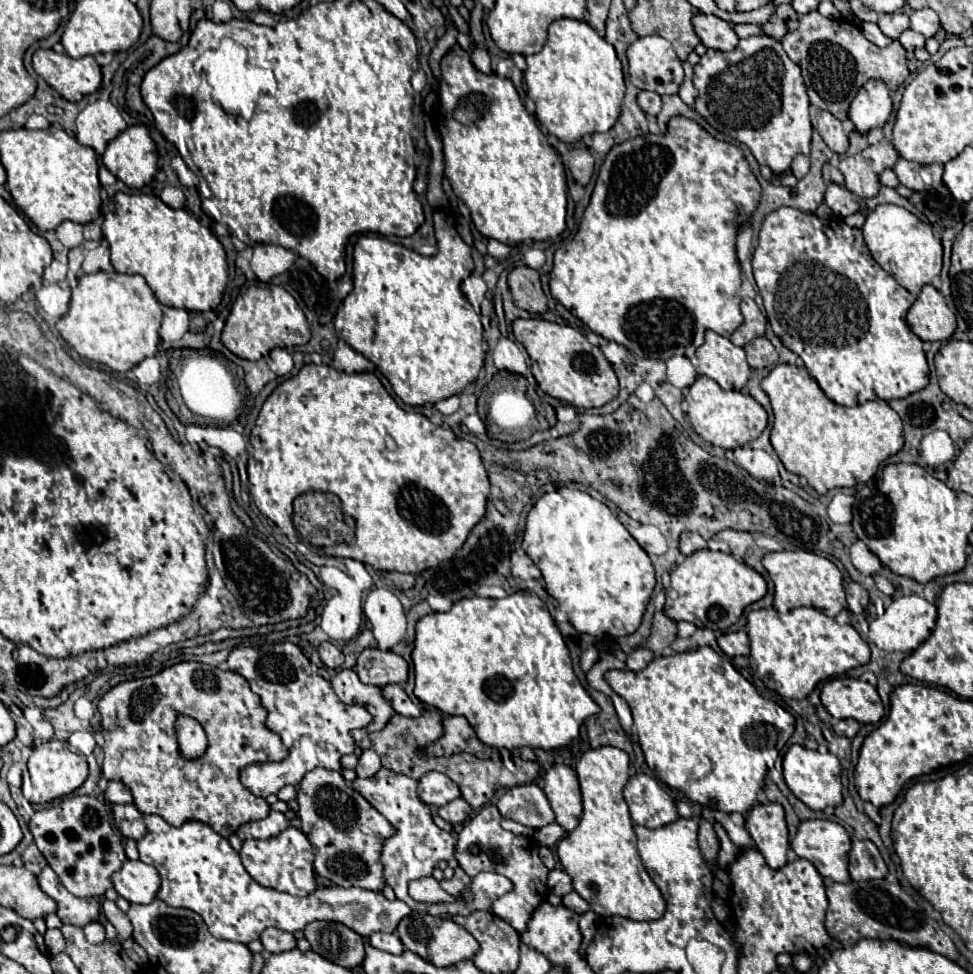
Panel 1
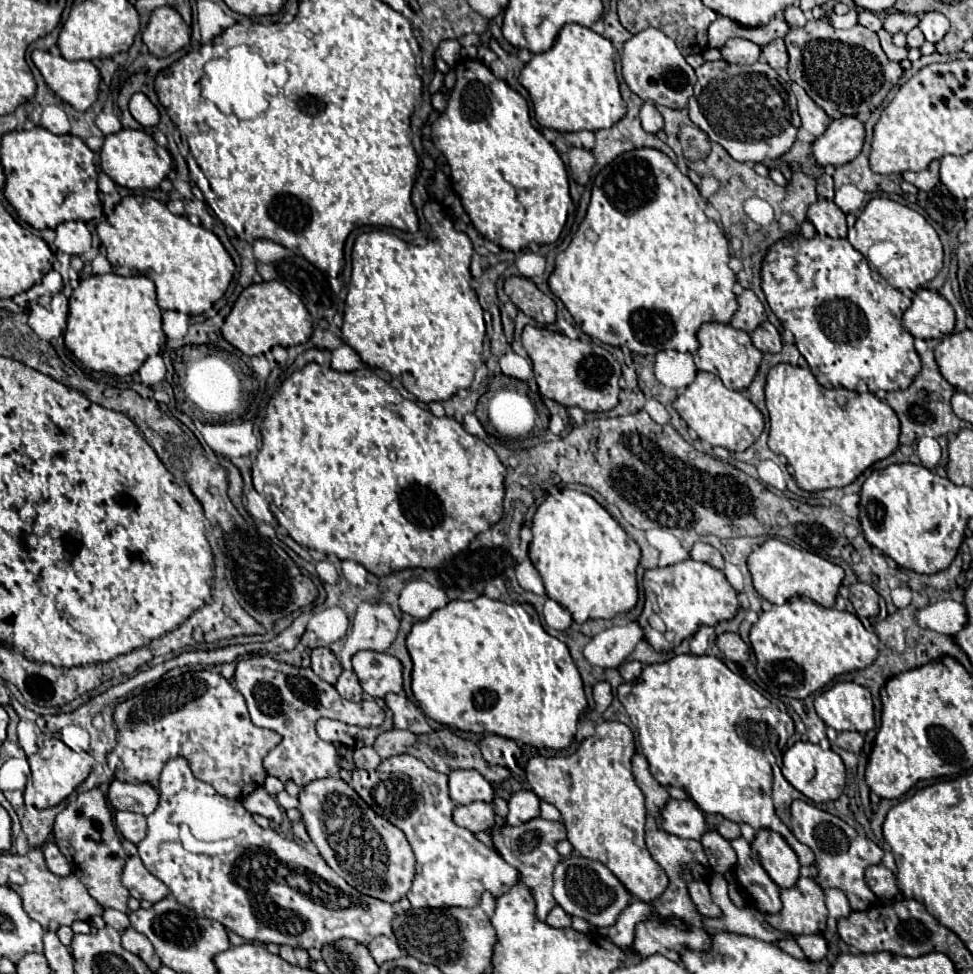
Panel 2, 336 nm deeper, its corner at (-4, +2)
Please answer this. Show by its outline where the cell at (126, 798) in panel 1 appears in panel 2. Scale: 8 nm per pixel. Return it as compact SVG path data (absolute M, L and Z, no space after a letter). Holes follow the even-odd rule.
M113 780L107 794L115 810L129 810L149 816L159 804L159 792L149 784L127 784Z

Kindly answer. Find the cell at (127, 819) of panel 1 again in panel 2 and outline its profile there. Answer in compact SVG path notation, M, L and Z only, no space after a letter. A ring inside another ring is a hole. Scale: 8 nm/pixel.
M117 812L115 814L115 826L123 834L125 840L137 844L145 838L147 834L147 820L143 814L135 812Z

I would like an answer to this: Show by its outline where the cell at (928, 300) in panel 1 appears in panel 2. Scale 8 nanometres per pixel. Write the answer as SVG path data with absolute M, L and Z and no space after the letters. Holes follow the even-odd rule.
M919 288L915 292L915 296L913 296L913 304L903 314L903 326L915 338L923 338L923 340L943 338L943 336L951 334L953 328L955 328L955 310L939 292L933 292L933 290L927 290L927 288Z

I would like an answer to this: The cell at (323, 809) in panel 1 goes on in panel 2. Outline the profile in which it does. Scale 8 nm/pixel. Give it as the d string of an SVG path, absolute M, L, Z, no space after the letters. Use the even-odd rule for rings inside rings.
M321 778L309 782L299 792L299 812L307 834L317 846L321 858L361 894L397 902L413 882L415 854L397 826L381 818L371 806L341 778Z

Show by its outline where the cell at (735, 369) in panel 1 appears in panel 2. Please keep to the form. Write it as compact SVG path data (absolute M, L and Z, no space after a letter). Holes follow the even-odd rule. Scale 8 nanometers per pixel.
M709 322L709 324L703 324L699 328L697 338L699 338L699 344L701 344L694 356L697 370L705 370L705 372L719 376L723 380L723 384L731 390L749 388L749 384L753 382L753 376L757 374L757 368L761 364L763 354L759 350L755 350L747 332L735 330L729 324Z

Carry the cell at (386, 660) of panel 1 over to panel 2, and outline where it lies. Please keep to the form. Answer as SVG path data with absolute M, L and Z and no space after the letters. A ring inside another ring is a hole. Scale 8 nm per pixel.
M357 652L353 658L353 672L357 674L363 690L371 696L383 698L389 692L403 692L403 664L391 654Z

